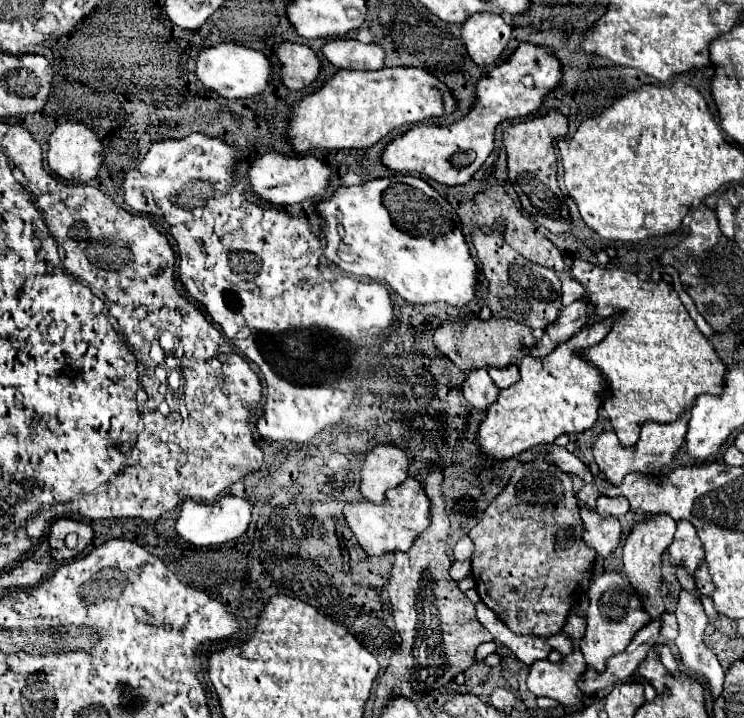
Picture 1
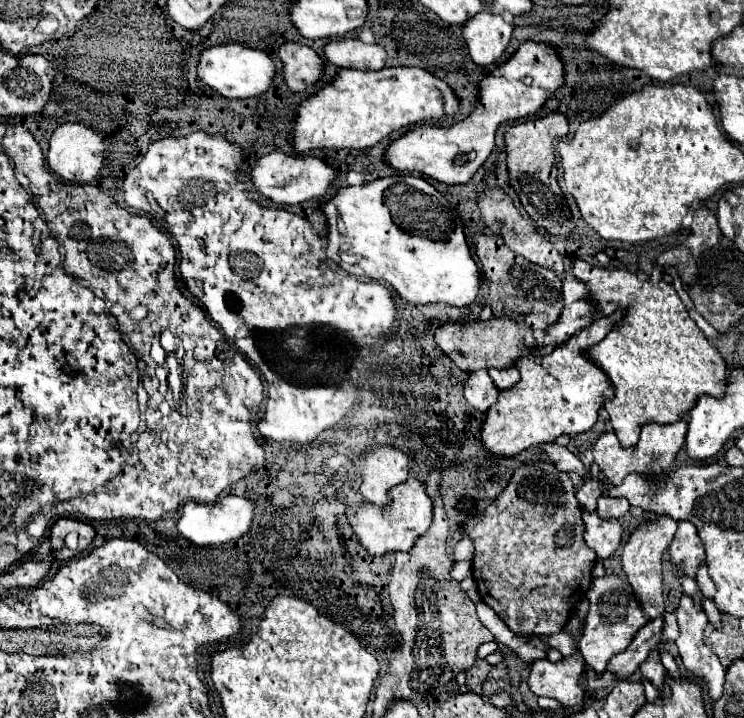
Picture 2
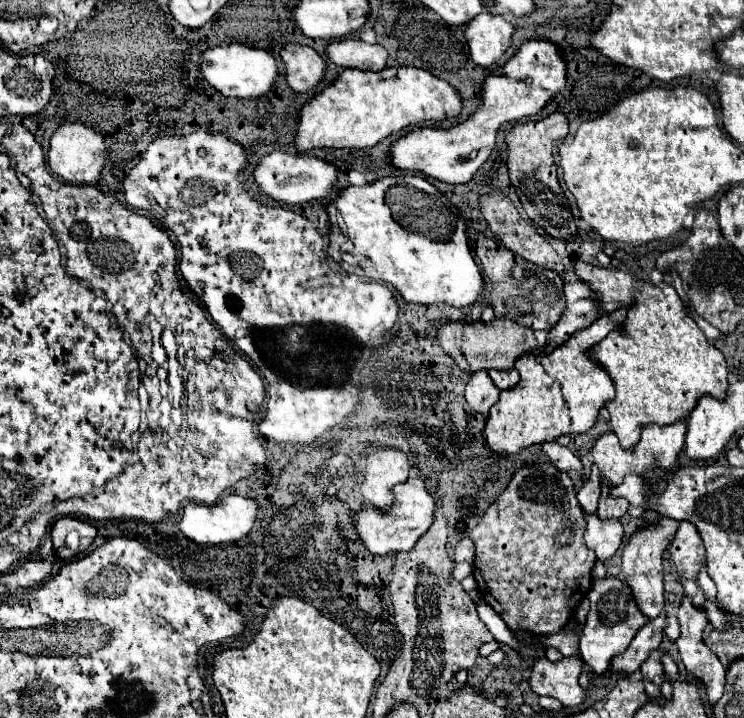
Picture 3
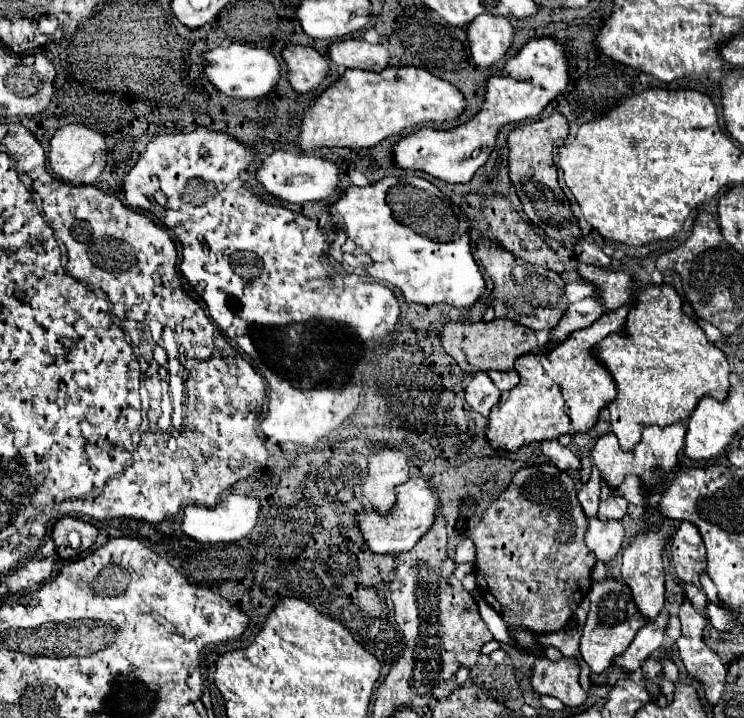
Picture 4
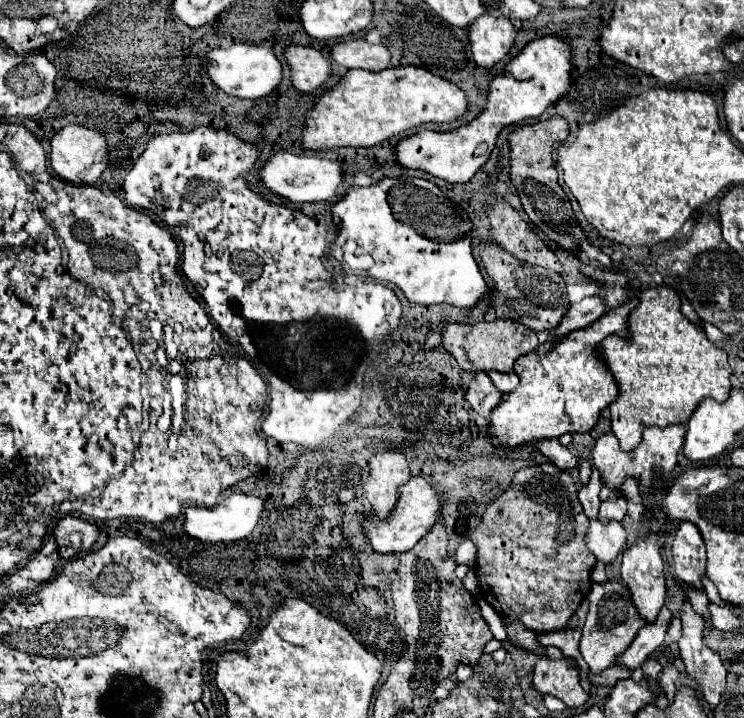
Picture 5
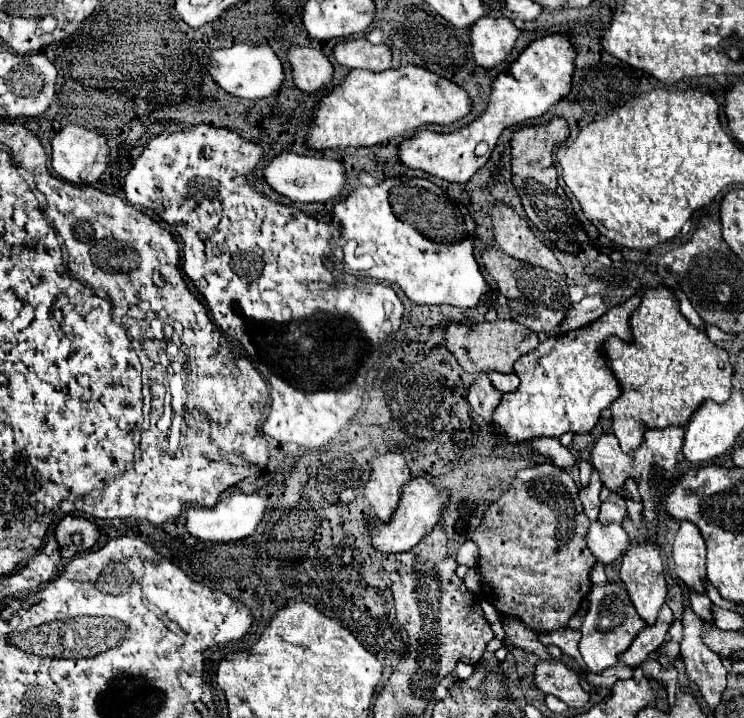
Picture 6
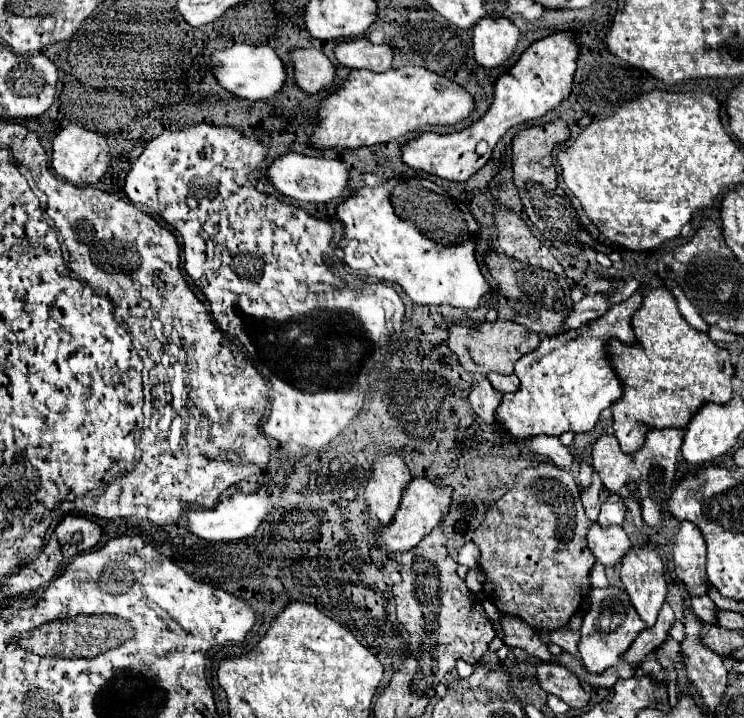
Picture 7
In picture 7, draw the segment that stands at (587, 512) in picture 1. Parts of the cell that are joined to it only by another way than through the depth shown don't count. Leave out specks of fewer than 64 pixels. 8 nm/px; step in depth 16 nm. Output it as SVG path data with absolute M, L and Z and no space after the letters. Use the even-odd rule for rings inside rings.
M592 522L586 540L596 560L602 562L604 566L618 564L632 548L626 532L622 530L622 526L616 526L616 524L602 528L598 522Z

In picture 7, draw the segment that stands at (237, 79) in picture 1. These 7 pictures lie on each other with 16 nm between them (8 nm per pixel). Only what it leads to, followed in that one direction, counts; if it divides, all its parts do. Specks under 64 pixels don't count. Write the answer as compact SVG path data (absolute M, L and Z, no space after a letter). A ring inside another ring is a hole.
M234 44L226 50L214 50L210 56L210 72L214 80L228 90L232 96L246 98L246 100L262 100L272 98L284 86L286 72L282 60L270 46L254 46L254 44Z

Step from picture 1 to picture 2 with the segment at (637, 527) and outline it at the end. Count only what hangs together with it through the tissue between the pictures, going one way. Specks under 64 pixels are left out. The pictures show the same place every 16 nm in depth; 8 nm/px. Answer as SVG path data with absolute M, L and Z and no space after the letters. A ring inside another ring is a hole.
M658 516L656 520L638 524L634 532L628 536L624 554L622 554L622 570L628 576L630 586L634 588L636 598L642 604L642 610L650 616L656 618L664 612L664 600L662 600L662 552L670 546L674 532L676 532L676 520L670 516Z

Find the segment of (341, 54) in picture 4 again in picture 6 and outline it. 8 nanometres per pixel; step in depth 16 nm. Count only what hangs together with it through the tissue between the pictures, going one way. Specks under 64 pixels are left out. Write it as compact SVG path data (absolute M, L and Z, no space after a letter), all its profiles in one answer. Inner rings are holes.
M366 38L338 42L332 50L336 62L346 68L364 68L372 72L382 72L390 68L392 54L384 44L370 44Z

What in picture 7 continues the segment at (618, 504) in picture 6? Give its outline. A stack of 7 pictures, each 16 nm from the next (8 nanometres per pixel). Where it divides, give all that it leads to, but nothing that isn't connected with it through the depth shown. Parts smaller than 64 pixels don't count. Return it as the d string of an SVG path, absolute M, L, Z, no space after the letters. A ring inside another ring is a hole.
M608 498L602 504L598 522L604 524L604 526L608 526L608 524L622 524L624 516L626 516L626 504L624 504L624 500L622 498Z

